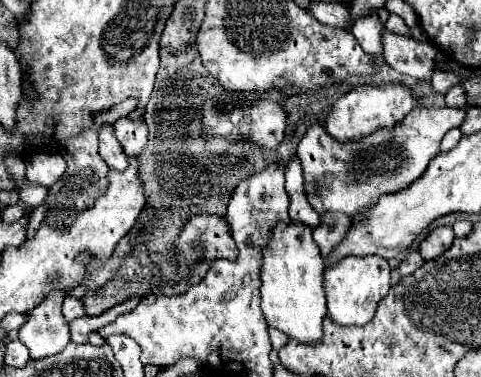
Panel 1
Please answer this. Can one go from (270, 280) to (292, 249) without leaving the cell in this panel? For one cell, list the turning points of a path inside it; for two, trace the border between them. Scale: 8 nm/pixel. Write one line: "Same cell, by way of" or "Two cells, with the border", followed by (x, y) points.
Same cell, by way of (270, 282), (289, 284)

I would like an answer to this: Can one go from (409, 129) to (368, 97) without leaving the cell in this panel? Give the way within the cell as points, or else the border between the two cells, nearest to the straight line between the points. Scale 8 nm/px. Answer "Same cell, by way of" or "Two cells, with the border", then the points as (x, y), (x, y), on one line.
Two cells, with the border (358, 140), (363, 139), (364, 136), (372, 135), (377, 129), (392, 128), (393, 125), (404, 120), (405, 115), (421, 107)

